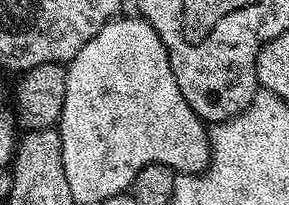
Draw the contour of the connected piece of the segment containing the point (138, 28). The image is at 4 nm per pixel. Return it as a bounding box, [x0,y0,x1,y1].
[58,17,212,174]

